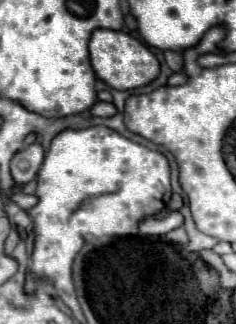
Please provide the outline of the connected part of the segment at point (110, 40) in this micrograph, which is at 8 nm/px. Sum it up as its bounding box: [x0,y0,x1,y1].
[90,28,160,90]

